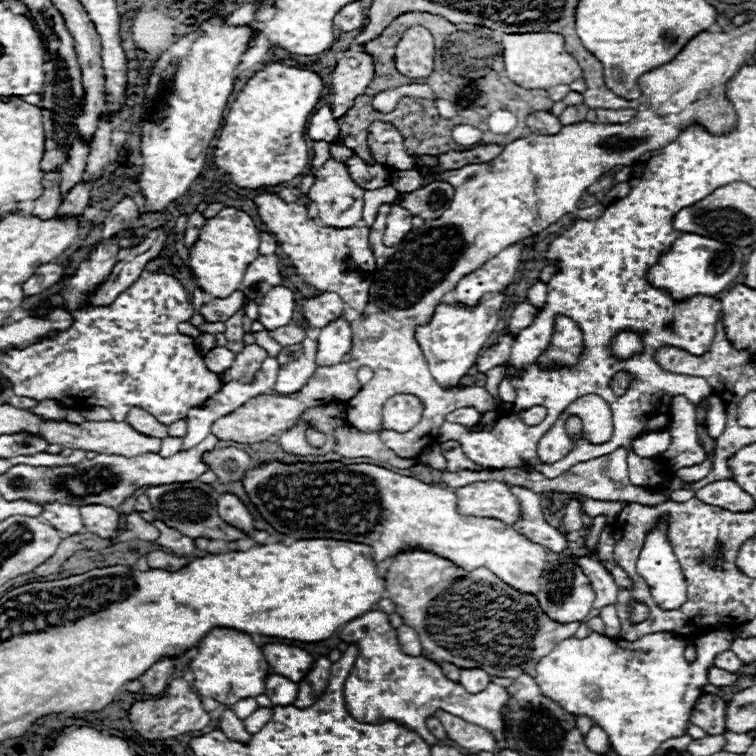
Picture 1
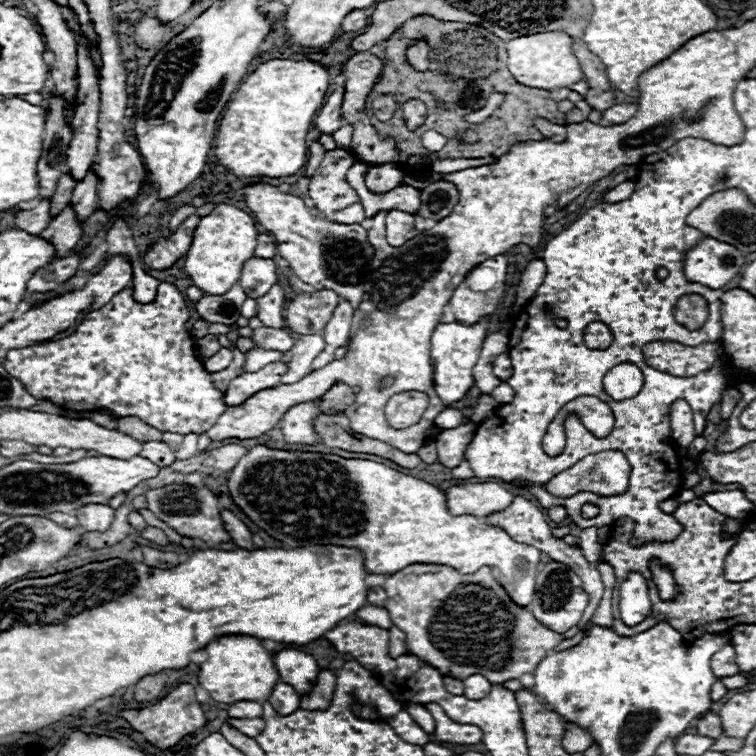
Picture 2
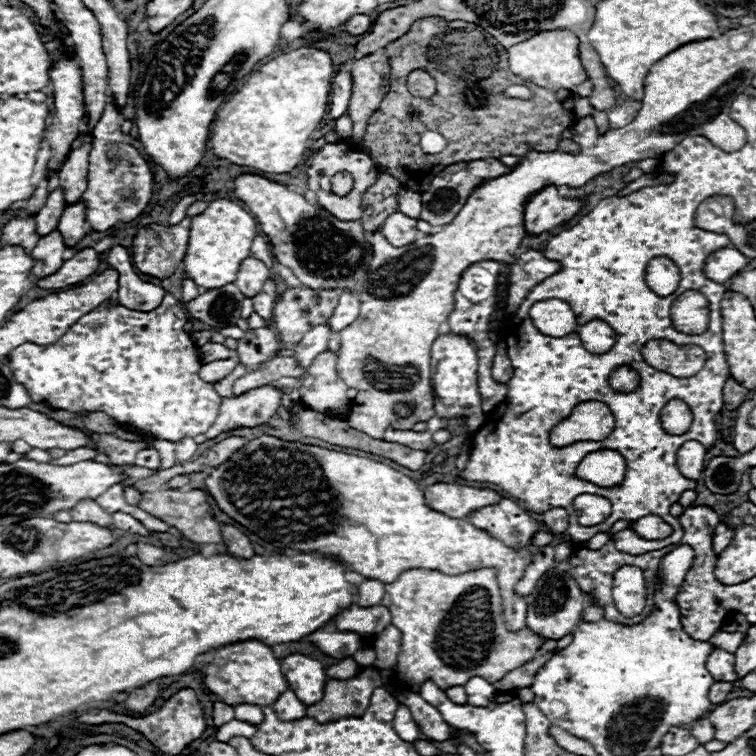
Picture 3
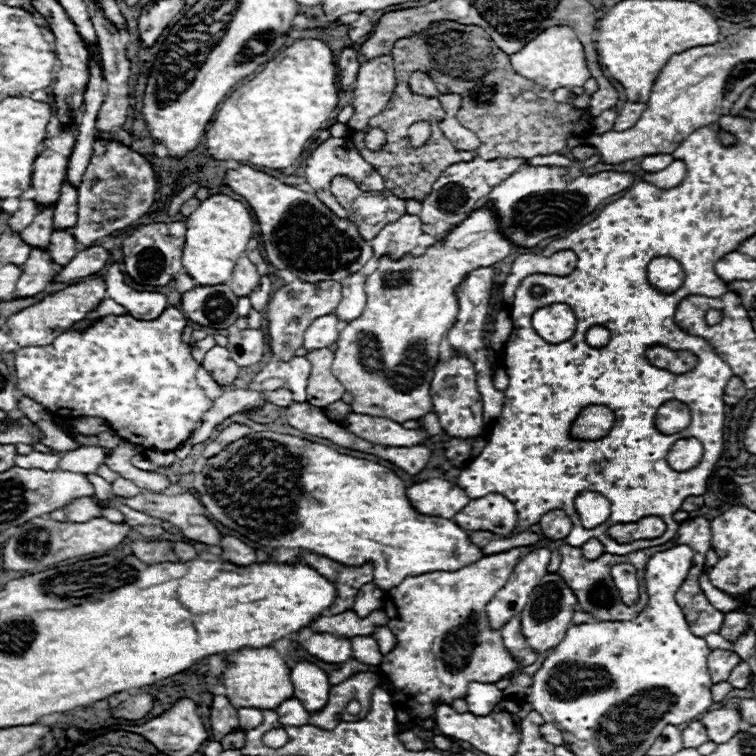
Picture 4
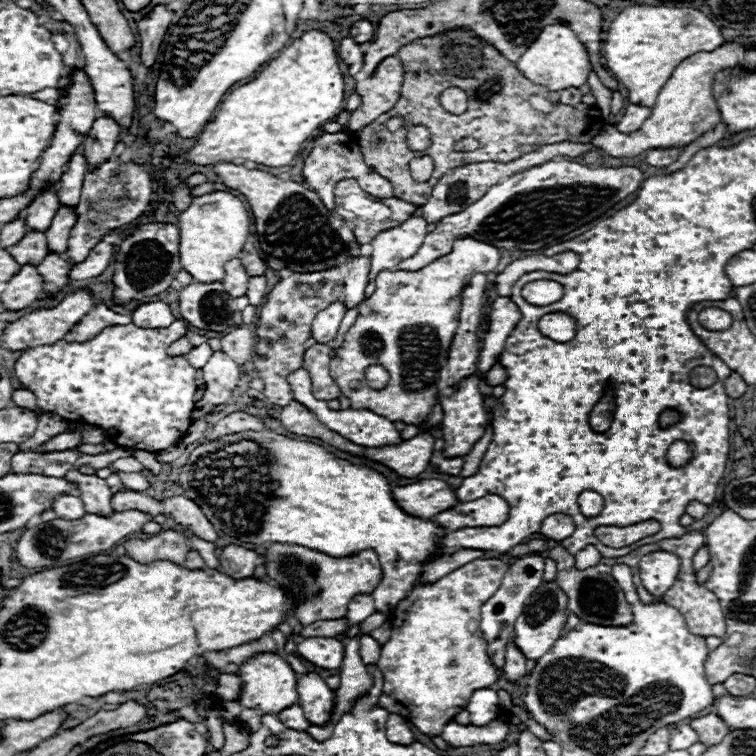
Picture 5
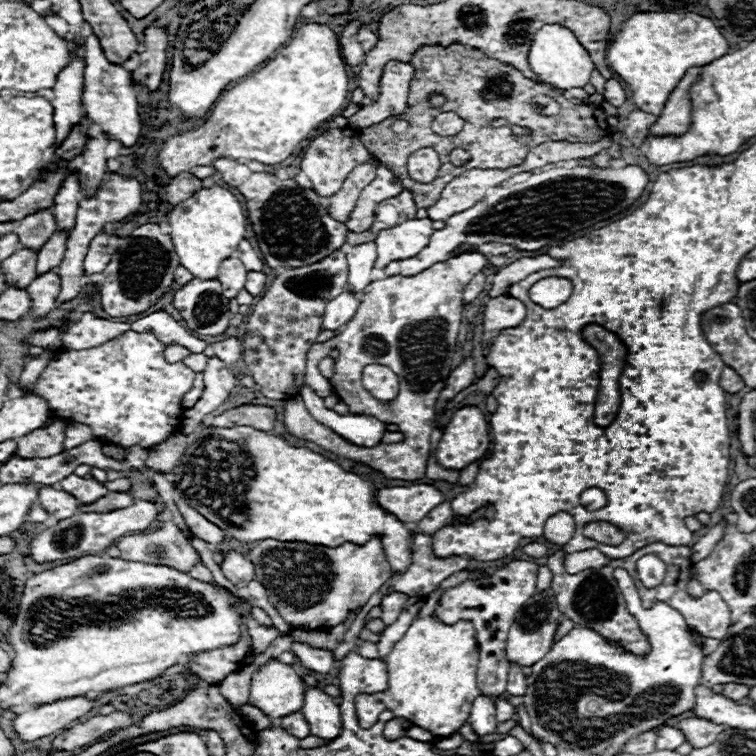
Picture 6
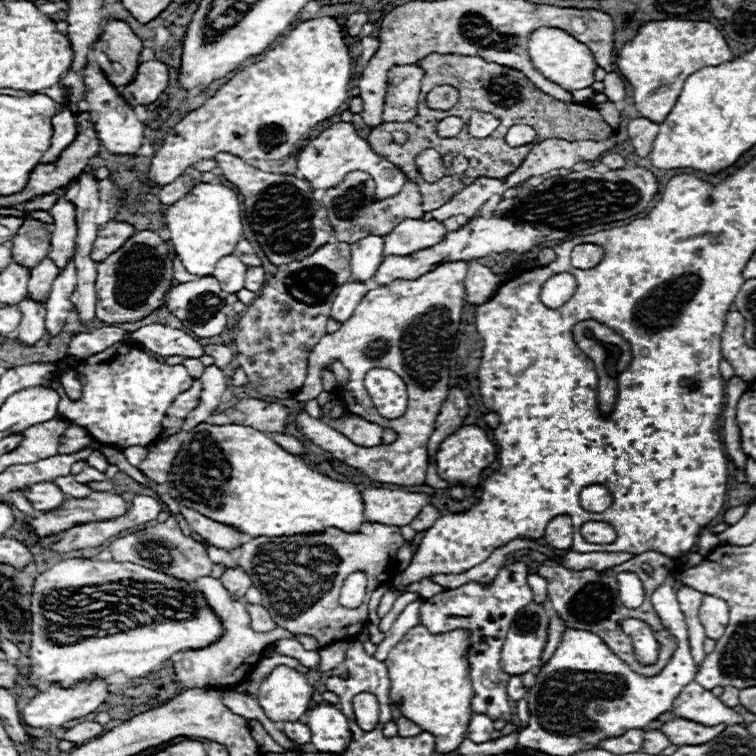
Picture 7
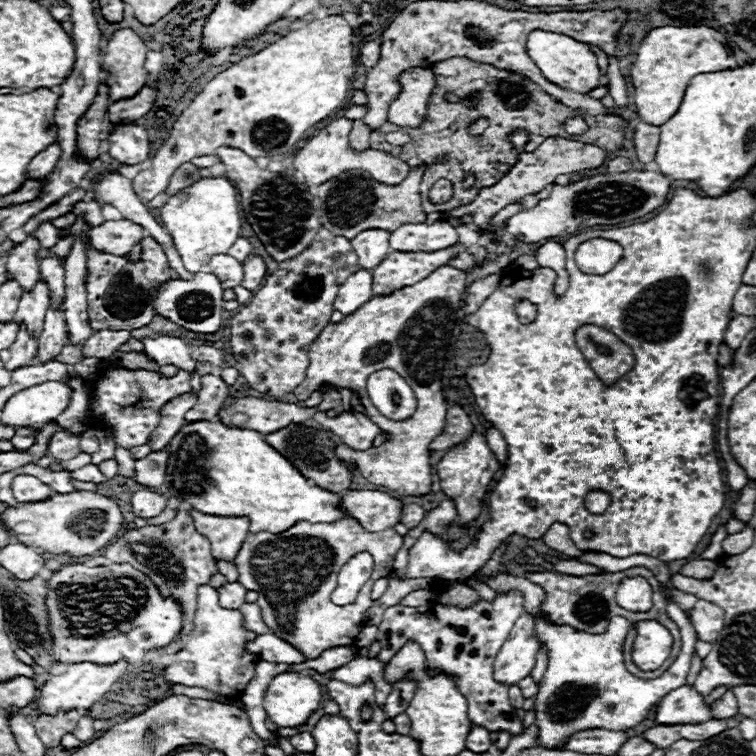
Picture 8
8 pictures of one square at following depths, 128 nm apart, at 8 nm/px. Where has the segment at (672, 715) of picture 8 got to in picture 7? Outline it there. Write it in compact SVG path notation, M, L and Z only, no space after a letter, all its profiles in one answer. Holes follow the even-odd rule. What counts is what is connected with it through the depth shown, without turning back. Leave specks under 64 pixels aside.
M696 682L688 684L682 690L682 694L674 702L672 712L678 718L694 720L694 722L704 724L704 726L716 726L716 724L746 726L748 724L734 708L728 708L720 698L716 698L706 688L700 688L700 684L696 684Z

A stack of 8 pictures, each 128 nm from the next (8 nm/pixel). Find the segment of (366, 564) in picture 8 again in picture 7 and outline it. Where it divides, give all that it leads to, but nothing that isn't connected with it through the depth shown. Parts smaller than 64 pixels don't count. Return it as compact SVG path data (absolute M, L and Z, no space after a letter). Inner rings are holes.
M354 572L344 580L344 586L340 592L340 604L346 608L356 608L362 604L364 594L366 594L366 574Z

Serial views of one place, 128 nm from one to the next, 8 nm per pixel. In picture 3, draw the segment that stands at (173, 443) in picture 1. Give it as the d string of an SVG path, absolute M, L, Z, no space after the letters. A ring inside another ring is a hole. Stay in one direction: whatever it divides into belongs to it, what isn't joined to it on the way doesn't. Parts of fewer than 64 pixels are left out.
M144 448L136 454L136 460L134 460L136 466L144 466L144 468L150 468L150 470L156 470L160 468L160 454L158 450L154 448Z

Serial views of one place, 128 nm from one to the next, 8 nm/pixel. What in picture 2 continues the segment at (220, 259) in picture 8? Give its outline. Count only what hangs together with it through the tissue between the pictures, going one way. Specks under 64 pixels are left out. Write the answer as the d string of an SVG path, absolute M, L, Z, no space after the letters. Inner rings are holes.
M252 258L244 264L238 284L244 288L248 298L264 296L274 284L278 284L278 270L272 258Z

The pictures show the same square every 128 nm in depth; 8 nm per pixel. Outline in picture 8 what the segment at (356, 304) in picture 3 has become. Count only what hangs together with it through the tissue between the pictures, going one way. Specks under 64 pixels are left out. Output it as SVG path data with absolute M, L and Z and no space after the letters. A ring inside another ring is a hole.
M364 230L356 236L356 240L352 240L352 248L360 260L358 268L376 268L376 264L380 264L388 254L390 254L390 232L386 230Z

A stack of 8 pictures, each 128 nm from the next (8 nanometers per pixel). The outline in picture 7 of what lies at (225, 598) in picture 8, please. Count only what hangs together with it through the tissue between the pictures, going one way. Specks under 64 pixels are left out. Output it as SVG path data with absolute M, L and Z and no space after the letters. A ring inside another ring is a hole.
M236 566L236 568L226 568L220 580L222 580L224 588L232 594L232 598L242 598L242 596L246 594L246 590L252 586L250 576L248 576L240 566Z

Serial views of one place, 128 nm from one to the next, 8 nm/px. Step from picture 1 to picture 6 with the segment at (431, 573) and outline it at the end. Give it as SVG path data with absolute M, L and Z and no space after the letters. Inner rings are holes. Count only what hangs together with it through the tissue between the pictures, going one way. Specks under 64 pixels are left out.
M532 542L532 544L526 544L522 548L522 552L531 556L532 558L542 558L548 554L548 548L544 544L538 544L538 542ZM460 570L448 576L438 590L422 598L420 614L414 618L402 640L398 640L392 652L382 658L388 666L388 688L378 694L366 696L366 700L356 700L358 722L362 728L370 728L378 714L384 710L394 712L398 718L410 720L414 726L420 726L434 736L446 738L454 734L470 716L470 708L480 688L476 684L476 664L478 664L478 642L474 624L460 620L456 624L444 624L434 616L434 610L440 602L444 590L454 588L466 580L488 578L486 570Z

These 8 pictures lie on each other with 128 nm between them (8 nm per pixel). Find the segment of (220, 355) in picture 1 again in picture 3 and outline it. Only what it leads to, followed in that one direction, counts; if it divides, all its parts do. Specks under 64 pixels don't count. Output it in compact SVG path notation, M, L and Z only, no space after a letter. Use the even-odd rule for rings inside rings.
M226 358L226 360L214 360L210 364L204 364L200 370L200 378L204 378L206 382L216 382L220 378L224 378L228 372L232 372L238 364L238 358Z

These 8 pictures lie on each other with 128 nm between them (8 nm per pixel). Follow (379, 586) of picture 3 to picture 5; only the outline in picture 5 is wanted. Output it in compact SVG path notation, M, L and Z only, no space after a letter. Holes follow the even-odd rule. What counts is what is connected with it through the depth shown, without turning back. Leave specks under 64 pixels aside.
M354 596L352 602L348 604L348 616L346 618L350 624L358 624L374 612L376 612L376 606L374 606L372 596Z

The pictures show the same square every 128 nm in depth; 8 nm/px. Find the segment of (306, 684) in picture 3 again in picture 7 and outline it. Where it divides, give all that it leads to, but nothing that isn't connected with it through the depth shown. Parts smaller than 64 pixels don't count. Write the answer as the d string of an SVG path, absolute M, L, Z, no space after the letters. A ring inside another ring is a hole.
M314 704L306 712L306 724L312 732L312 746L318 752L342 752L346 750L352 732L348 718L332 704Z

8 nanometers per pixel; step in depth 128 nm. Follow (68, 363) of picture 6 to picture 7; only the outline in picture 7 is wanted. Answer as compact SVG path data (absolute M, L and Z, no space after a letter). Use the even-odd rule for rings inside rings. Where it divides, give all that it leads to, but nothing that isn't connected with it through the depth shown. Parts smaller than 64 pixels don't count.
M116 342L104 352L84 358L76 366L76 374L80 376L82 384L80 400L68 398L60 378L52 378L46 384L46 388L52 388L60 394L58 414L72 424L86 428L100 444L114 444L120 448L148 446L158 440L168 404L172 404L180 392L192 386L192 376L182 364L160 364L134 342Z

